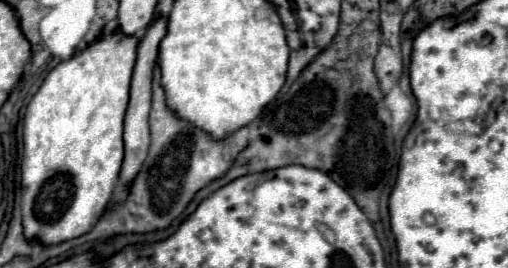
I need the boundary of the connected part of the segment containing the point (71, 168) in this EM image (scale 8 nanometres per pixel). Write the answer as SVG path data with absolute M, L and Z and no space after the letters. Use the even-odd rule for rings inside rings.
M114 31L100 37L70 61L54 67L28 103L22 159L22 227L28 241L58 245L86 235L102 217L122 167L122 117L126 113L136 47L136 37L114 37Z

